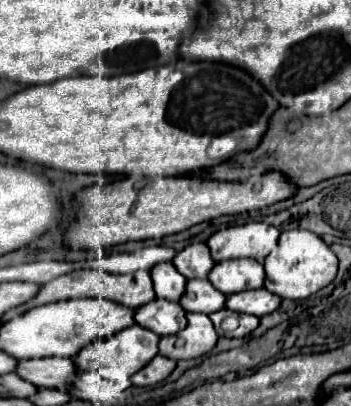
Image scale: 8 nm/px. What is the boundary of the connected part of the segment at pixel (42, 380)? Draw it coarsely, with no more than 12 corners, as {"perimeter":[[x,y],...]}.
{"perimeter":[[71,358],[19,360],[17,376],[61,388],[77,372]]}

